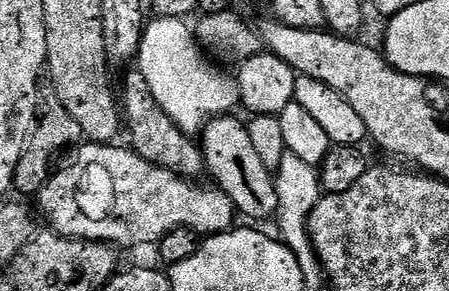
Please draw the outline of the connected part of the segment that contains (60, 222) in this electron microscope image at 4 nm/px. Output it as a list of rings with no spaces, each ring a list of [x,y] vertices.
[[[83,143],[77,149],[70,165],[59,167],[54,177],[36,193],[37,211],[47,220],[49,227],[60,236],[71,236],[77,240],[100,240],[113,242],[119,249],[134,248],[137,244],[157,245],[159,240],[177,228],[190,228],[199,234],[229,232],[235,227],[236,209],[232,198],[216,186],[201,188],[198,182],[164,170],[144,158],[140,158],[129,147],[118,148],[114,144]]]

